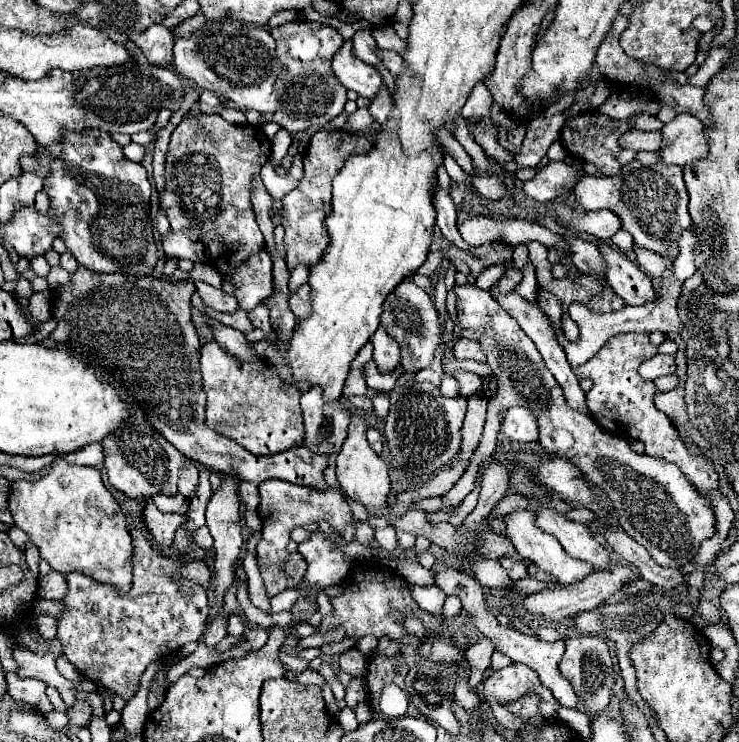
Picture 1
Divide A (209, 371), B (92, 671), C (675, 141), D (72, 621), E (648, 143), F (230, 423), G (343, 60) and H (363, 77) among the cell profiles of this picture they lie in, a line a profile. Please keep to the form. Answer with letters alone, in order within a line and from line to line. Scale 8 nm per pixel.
A F
B D
C
E
G H

